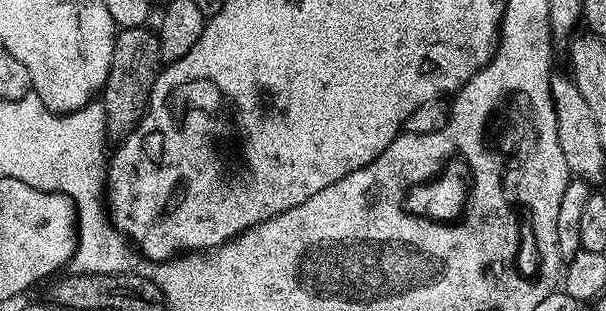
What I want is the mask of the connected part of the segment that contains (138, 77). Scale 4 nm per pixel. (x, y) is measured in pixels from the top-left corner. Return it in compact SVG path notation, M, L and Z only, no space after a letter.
M147 26L123 28L115 37L113 62L109 66L107 83L101 89L101 103L107 115L108 137L126 138L139 127L147 103L151 101L151 90L155 78L161 71L159 37Z

